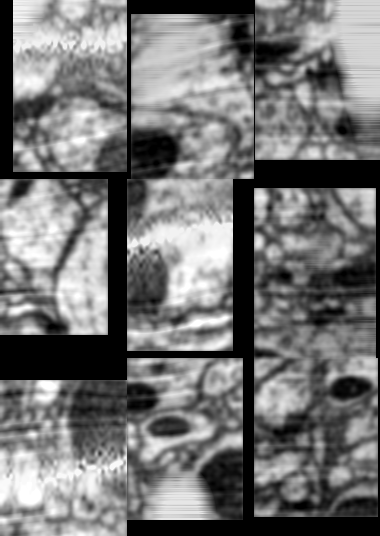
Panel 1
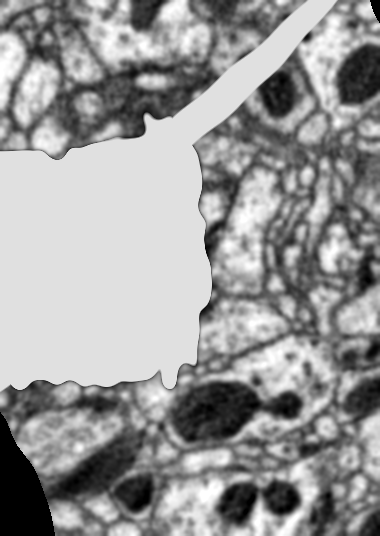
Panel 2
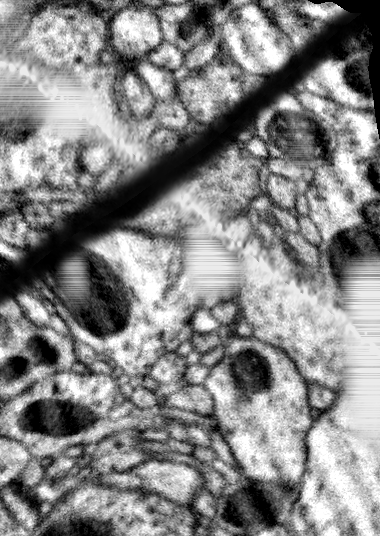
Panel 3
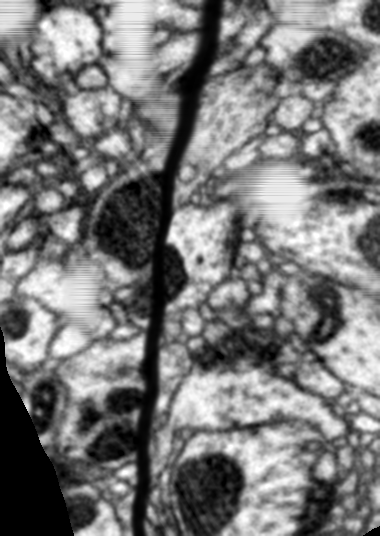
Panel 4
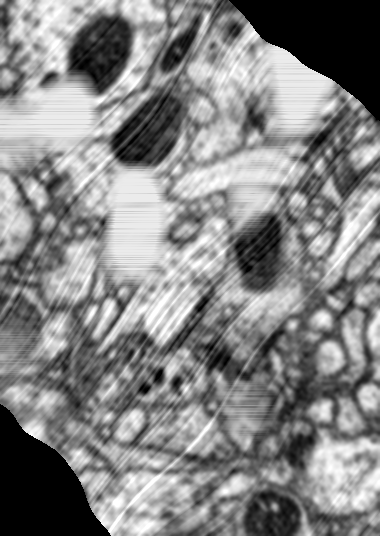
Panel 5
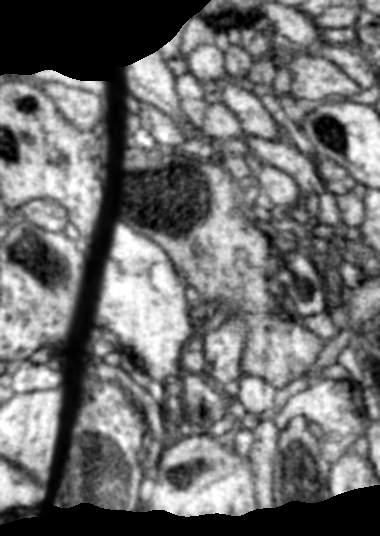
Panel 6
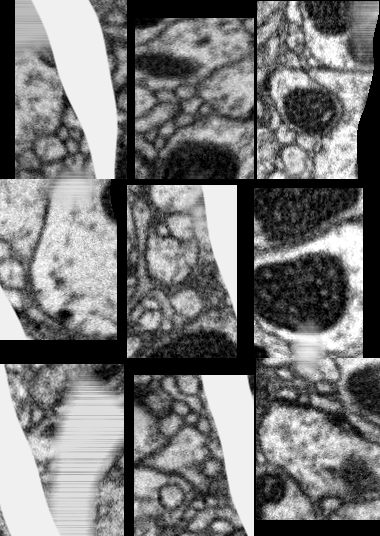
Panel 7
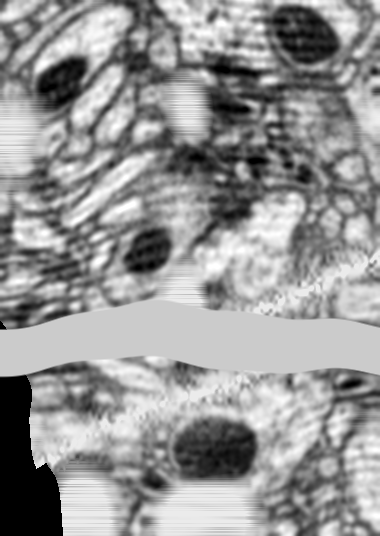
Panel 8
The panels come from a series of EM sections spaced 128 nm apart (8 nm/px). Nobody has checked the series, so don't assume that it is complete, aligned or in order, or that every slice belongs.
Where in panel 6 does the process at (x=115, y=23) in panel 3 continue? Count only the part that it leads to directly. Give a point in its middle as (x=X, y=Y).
(x=354, y=137)

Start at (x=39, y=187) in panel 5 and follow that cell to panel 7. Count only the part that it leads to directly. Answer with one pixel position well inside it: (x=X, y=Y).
(x=189, y=449)

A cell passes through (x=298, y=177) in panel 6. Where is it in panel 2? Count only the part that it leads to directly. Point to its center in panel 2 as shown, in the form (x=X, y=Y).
(x=48, y=140)

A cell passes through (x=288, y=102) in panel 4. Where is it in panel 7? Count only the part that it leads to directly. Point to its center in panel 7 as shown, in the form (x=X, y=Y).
(x=294, y=161)

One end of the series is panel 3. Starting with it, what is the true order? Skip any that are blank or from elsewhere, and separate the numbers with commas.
3, 7, 4, 1, 6, 5, 8, 2

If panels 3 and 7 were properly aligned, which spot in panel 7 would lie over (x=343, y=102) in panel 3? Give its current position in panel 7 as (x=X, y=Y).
(x=340, y=70)

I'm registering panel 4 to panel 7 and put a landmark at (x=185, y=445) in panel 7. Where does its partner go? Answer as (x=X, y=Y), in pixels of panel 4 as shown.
(x=295, y=392)

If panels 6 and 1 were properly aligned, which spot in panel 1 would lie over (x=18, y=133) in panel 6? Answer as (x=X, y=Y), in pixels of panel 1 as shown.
(x=138, y=382)

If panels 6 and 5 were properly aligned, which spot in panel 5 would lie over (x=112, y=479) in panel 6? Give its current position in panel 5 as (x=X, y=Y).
(x=10, y=347)

